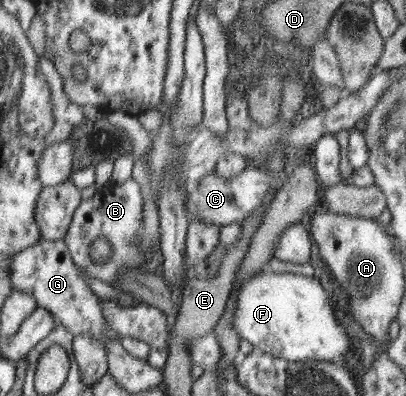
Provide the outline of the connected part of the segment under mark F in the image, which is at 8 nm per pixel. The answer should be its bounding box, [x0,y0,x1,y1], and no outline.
[234,270,353,364]

